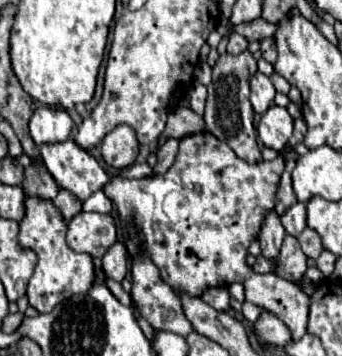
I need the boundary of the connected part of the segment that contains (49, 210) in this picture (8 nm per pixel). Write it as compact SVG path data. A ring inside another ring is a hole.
M27 198L25 206L25 218L19 222L19 242L23 248L29 248L39 256L37 268L27 286L27 298L29 304L39 312L51 312L59 302L71 298L73 294L83 294L93 286L93 258L87 254L77 254L67 246L67 222L61 218L51 200L45 202L41 198Z

